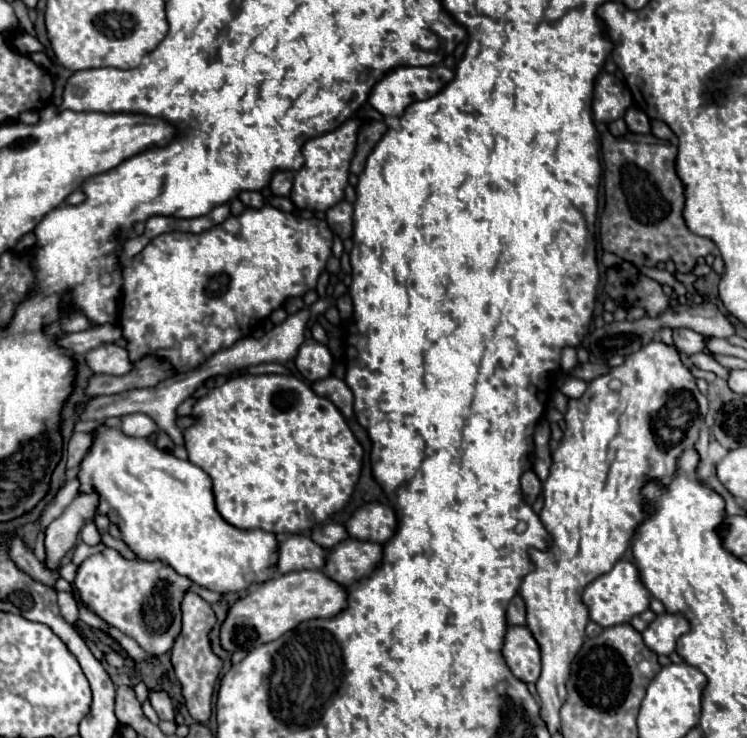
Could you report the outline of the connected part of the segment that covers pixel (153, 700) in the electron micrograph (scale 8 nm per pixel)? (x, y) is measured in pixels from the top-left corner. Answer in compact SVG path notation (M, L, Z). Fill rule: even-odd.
M149 691L149 703L161 721L175 721L175 709L165 691Z

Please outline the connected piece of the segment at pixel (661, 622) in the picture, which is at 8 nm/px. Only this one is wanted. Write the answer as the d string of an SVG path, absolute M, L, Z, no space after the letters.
M663 613L643 631L645 645L657 655L669 655L675 651L677 639L689 631L689 623L683 615Z

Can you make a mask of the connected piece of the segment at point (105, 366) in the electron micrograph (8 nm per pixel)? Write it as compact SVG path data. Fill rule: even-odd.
M109 343L105 347L97 347L97 349L89 351L87 365L95 373L105 373L105 375L127 375L133 369L127 349L119 347L115 343Z

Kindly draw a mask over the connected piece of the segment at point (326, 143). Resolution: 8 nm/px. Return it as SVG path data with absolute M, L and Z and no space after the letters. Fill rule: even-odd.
M349 119L343 125L339 125L337 129L329 131L325 135L319 135L317 139L309 139L305 143L305 147L303 147L305 165L295 173L293 191L291 191L291 201L299 209L327 211L343 199L343 189L347 185L349 163L353 159L359 127L361 127L361 119Z

